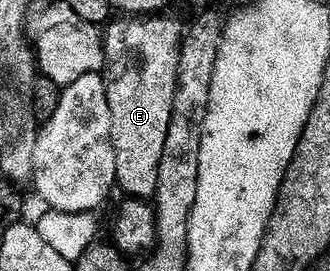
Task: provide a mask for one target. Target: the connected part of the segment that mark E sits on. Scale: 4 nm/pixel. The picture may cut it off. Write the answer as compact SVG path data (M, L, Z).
M118 16L118 19L115 17L105 23L102 35L110 143L114 149L114 181L117 189L123 190L123 195L143 200L149 199L156 188L156 168L160 164L160 152L164 152L180 49L180 26L178 30L172 19L158 17L162 16Z

